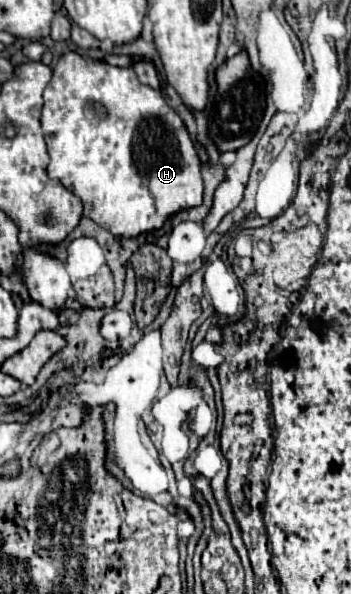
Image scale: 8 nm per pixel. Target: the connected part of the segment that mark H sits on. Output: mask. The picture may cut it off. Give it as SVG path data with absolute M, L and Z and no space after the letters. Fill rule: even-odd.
M76 52L64 54L54 66L52 80L44 90L40 118L50 154L48 176L60 180L66 190L82 200L84 216L112 234L126 238L138 236L140 232L162 228L170 214L202 204L200 160L184 122L166 106L162 92L142 84L132 68L82 58Z

